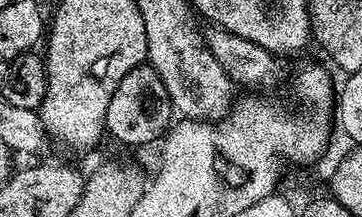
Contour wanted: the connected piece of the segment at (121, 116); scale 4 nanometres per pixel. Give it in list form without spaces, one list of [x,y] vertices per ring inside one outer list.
[[[149,65],[134,67],[117,85],[113,93],[113,101],[109,101],[107,110],[108,136],[112,135],[119,143],[127,147],[143,147],[146,143],[162,140],[165,132],[172,126],[173,108],[171,98],[165,89],[165,81]]]

